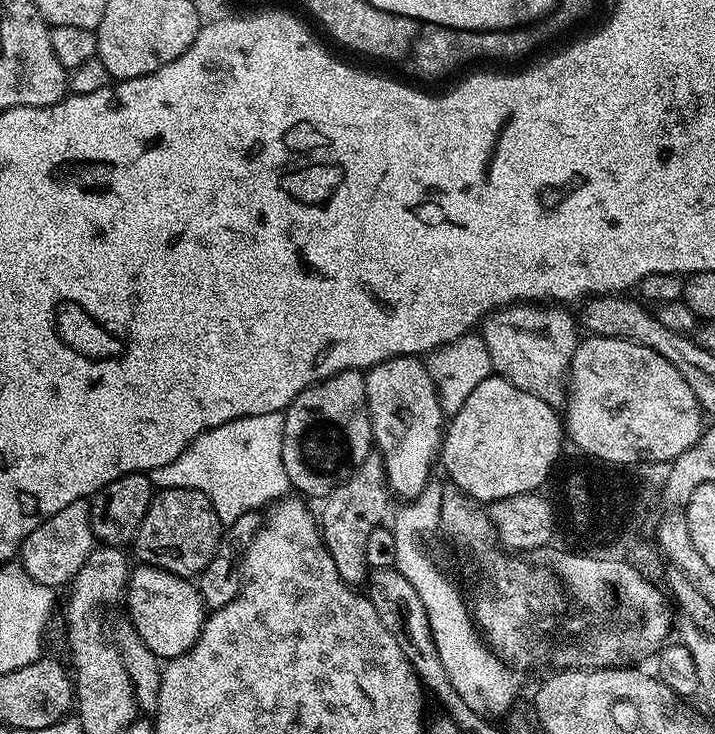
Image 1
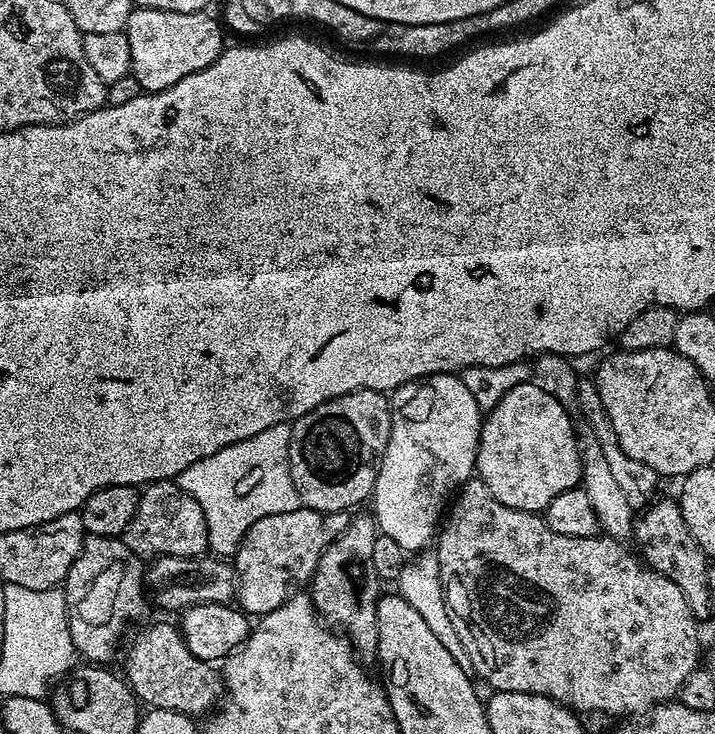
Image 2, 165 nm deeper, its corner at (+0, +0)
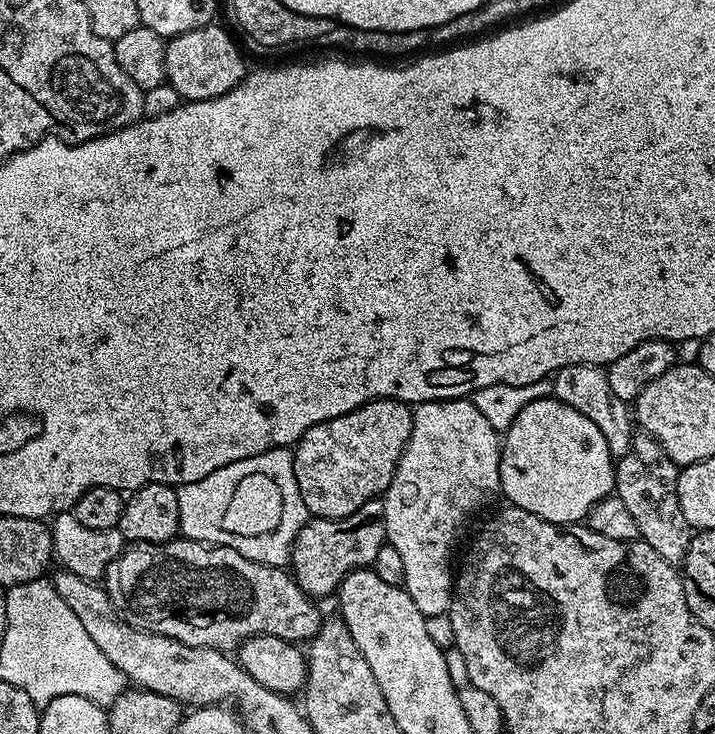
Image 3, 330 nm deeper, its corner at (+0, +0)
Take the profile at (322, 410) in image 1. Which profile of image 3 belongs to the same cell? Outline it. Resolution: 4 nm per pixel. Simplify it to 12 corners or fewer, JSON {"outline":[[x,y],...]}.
{"outline":[[369,400],[292,454],[309,514],[383,497],[413,409]]}

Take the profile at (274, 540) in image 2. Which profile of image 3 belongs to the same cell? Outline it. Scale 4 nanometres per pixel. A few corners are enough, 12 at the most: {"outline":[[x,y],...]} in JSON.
{"outline":[[383,499],[309,519],[290,572],[328,596],[387,541]]}

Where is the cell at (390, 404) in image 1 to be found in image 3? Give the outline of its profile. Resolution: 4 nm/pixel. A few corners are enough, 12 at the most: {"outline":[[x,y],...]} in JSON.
{"outline":[[471,399],[415,405],[384,491],[425,618],[447,613],[460,527],[500,492]]}

